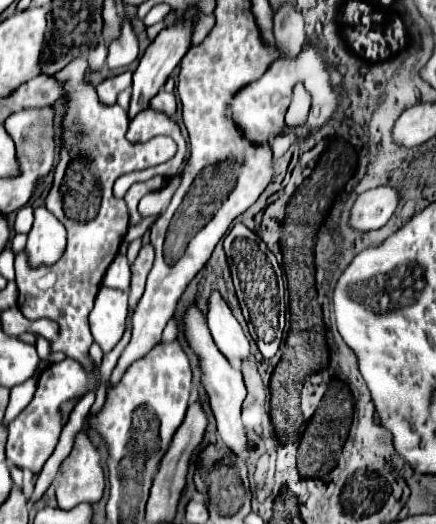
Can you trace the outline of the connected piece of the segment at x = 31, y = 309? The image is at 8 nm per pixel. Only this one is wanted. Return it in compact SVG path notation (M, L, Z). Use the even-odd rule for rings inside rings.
M75 58L63 70L55 74L55 80L63 88L65 114L61 122L61 154L53 168L53 184L45 196L45 208L63 222L67 228L67 250L52 266L32 268L25 264L19 254L17 288L19 288L19 310L25 318L39 320L49 318L59 324L59 334L49 342L51 352L63 352L85 366L85 372L93 380L93 360L89 358L89 346L93 336L89 332L87 316L93 308L93 300L105 276L105 270L119 252L129 226L127 204L113 196L113 182L127 172L157 166L173 158L177 146L167 136L157 136L145 144L131 144L125 140L129 116L119 104L105 106L95 86L87 80L87 60Z

